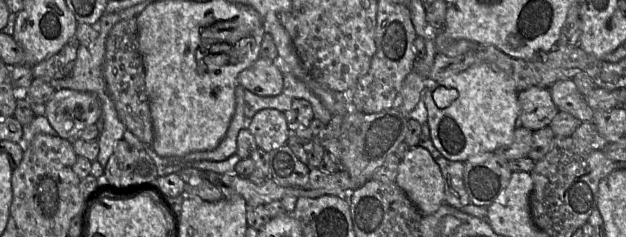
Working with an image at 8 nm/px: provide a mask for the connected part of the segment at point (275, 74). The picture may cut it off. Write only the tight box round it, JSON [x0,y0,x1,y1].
[238,57,283,97]

